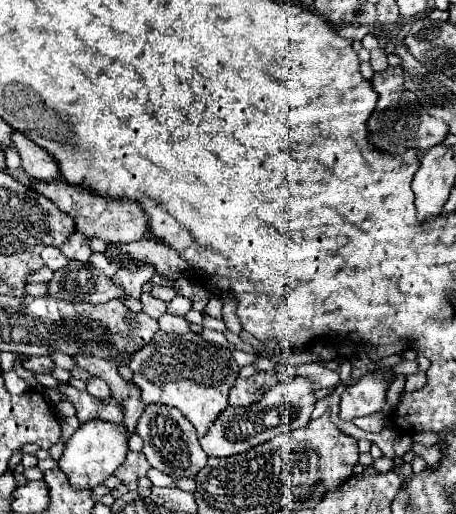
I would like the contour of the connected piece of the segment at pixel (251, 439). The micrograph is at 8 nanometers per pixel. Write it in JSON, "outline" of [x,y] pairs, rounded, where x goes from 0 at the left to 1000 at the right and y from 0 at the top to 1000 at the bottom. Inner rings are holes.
{"outline":[[[647,733],[634,745],[612,745],[586,757],[577,776],[564,780],[559,788],[542,792],[502,788],[498,796],[489,796],[489,804],[480,804],[480,815],[463,823],[463,835],[454,835],[454,842],[436,854],[441,874],[458,889],[507,889],[520,881],[537,881],[542,874],[577,862],[581,854],[594,854],[586,850],[586,835],[599,835],[603,827],[629,827],[634,835],[669,831],[682,815],[686,788],[691,788],[686,757],[673,737]]]}

